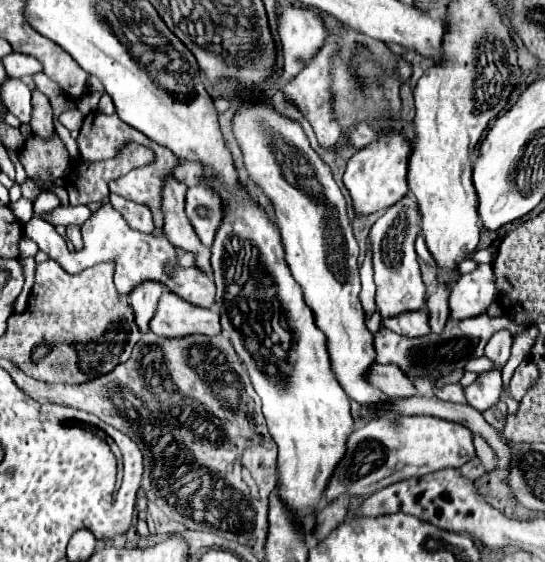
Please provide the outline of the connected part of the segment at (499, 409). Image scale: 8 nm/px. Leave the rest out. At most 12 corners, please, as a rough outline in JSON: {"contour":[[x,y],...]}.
{"contour":[[497,402],[483,412],[497,432],[503,434],[507,418],[507,404]]}

